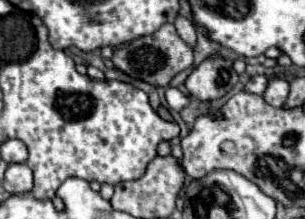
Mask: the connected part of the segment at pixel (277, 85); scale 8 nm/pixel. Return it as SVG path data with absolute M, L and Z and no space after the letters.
M273 77L263 93L263 99L273 107L281 107L283 101L287 99L287 95L289 95L289 83L285 79Z

